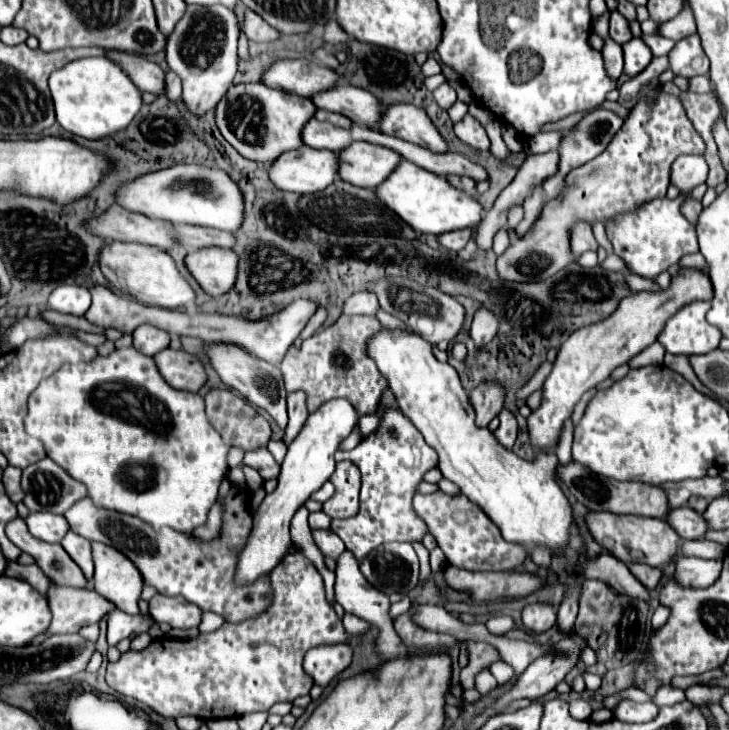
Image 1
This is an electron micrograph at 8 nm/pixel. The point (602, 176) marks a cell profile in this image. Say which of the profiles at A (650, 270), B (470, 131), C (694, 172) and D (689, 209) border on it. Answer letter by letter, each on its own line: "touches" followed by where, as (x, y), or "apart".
A: touches (634, 210)
B: apart
C: touches (676, 158)
D: apart

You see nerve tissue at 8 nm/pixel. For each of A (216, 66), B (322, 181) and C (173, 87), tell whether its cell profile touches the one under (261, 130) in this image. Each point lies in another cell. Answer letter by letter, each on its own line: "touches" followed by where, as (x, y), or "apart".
A: touches (223, 95)
B: touches (284, 152)
C: apart

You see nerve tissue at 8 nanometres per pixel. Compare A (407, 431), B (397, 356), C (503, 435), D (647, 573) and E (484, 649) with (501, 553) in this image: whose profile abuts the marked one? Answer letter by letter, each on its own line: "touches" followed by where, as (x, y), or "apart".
A: touches (418, 515)
B: touches (495, 523)
C: apart
D: apart
E: apart

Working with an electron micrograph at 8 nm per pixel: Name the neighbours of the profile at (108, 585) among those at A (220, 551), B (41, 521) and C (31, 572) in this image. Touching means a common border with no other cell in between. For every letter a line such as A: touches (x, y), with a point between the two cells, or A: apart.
A: touches (125, 556)
B: apart
C: apart

